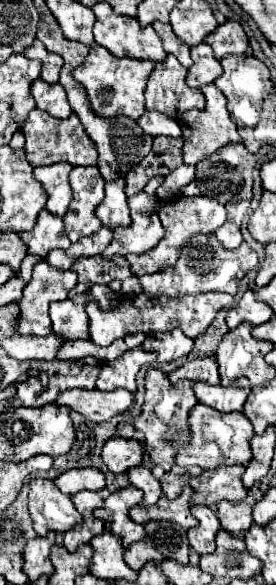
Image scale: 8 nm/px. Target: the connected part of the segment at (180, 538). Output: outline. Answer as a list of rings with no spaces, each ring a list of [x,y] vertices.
[[[149,521],[145,531],[145,539],[125,549],[125,561],[131,569],[141,569],[145,563],[159,565],[165,559],[189,563],[189,541],[183,527],[169,521]]]

